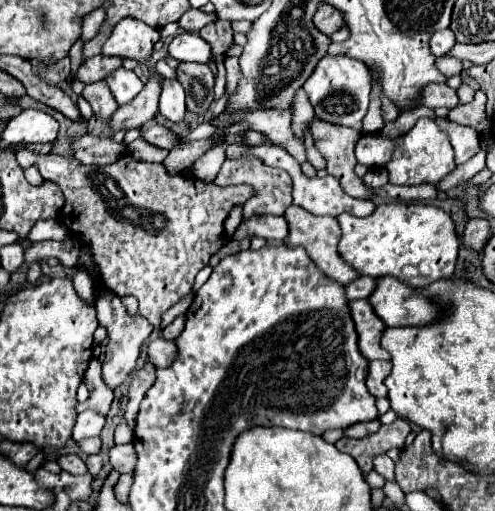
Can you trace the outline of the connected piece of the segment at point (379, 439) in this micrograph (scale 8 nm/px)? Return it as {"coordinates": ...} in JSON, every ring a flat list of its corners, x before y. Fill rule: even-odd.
{"coordinates":[[395,419,391,425,381,425,381,429,373,435,367,435,363,439,349,439,343,437,339,439,335,445,349,453,357,465,361,467,361,471,367,475,373,469,373,457,387,453,391,447,403,449,405,445,405,437,409,435,411,427,405,419]]}

